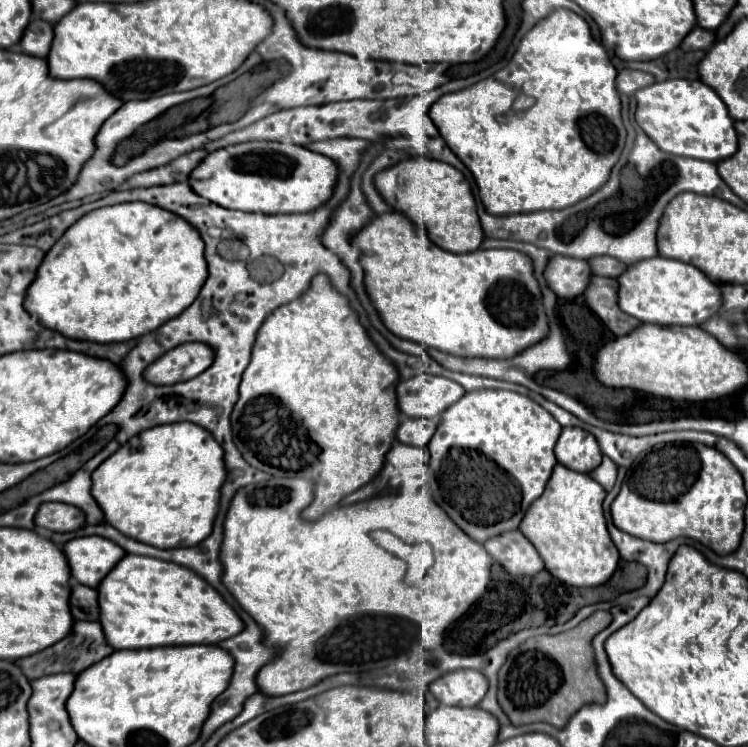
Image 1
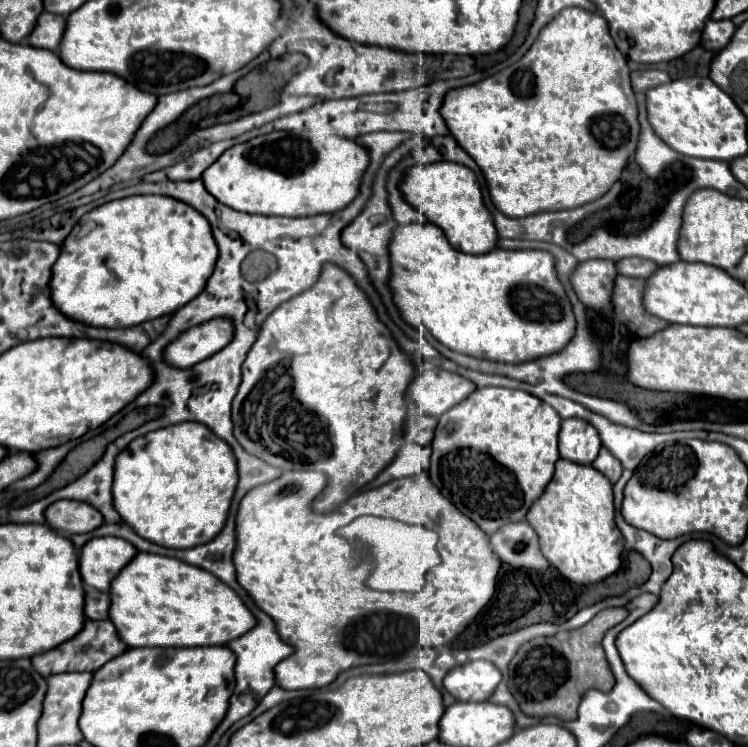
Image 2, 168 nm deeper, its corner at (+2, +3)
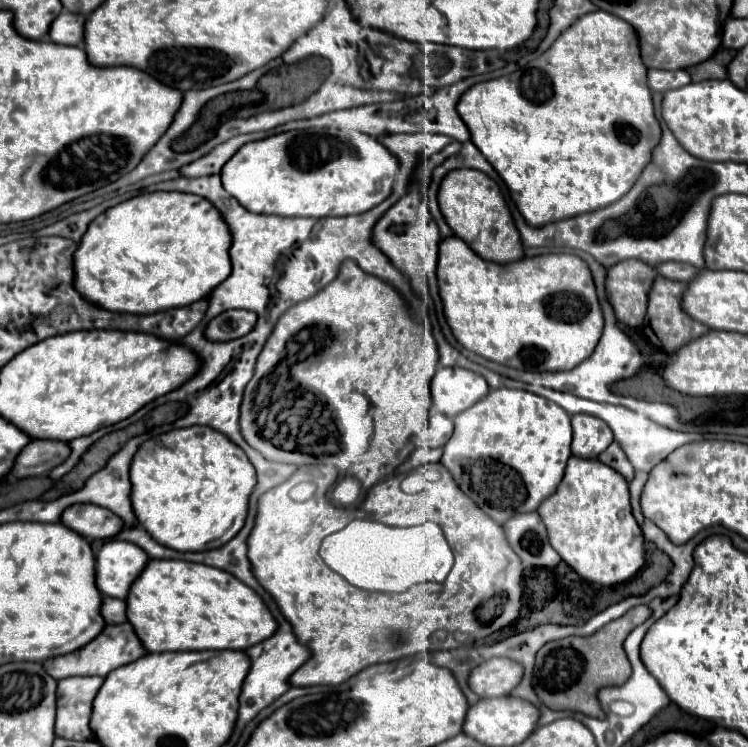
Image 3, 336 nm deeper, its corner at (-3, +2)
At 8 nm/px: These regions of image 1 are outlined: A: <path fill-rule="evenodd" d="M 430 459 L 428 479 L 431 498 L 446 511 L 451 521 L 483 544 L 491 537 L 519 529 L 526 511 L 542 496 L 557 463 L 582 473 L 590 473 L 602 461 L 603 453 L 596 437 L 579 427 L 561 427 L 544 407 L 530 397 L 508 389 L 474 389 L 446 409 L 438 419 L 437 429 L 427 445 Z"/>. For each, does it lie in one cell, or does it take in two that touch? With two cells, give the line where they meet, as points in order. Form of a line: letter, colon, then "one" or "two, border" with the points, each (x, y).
A: two, border (563, 428), (554, 445), (554, 456), (557, 462)

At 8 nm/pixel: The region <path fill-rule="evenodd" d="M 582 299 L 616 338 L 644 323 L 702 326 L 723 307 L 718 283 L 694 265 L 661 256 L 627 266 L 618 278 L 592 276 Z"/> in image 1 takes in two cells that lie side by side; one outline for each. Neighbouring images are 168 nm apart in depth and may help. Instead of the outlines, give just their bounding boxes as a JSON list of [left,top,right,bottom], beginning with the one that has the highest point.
[[617,256,723,326],[582,276,643,338]]

